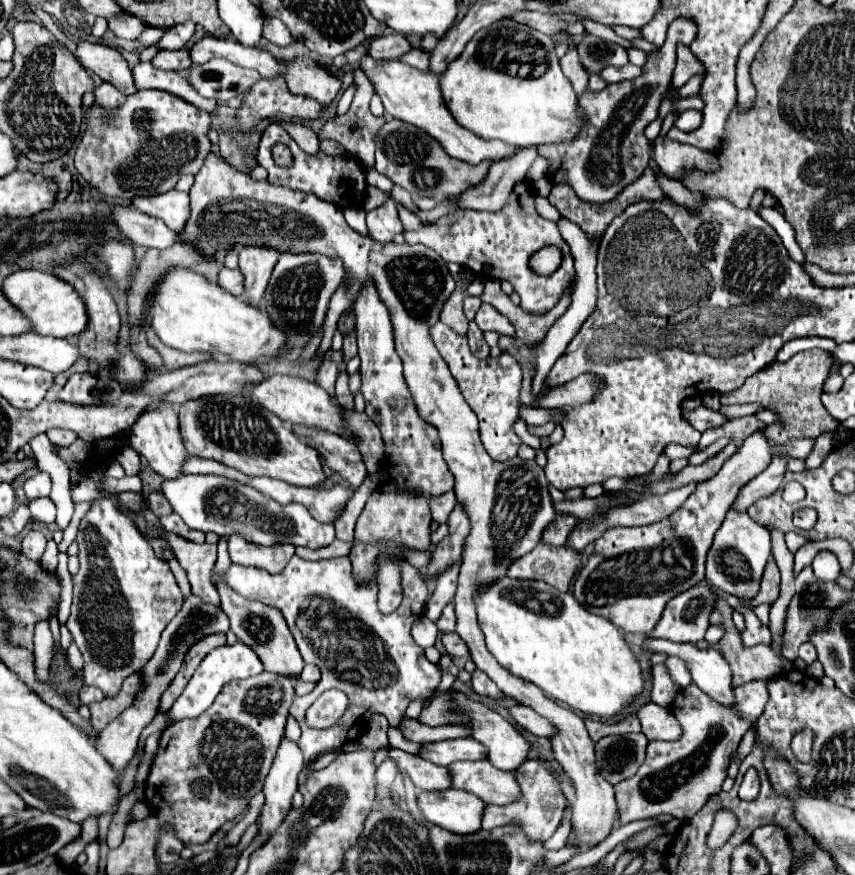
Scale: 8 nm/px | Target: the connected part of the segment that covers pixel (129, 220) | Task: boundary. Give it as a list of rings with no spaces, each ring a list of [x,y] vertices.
[[[116,206],[112,218],[120,232],[140,248],[166,250],[178,242],[178,234],[174,230],[168,230],[164,222],[154,216],[142,214],[132,206]]]

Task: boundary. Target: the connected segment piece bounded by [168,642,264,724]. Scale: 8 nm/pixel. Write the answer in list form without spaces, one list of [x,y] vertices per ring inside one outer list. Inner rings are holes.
[[[236,642],[232,646],[220,646],[216,650],[212,650],[204,660],[202,664],[198,666],[198,670],[194,672],[192,680],[188,682],[188,686],[184,688],[182,696],[174,702],[174,706],[168,710],[170,714],[170,720],[168,724],[172,722],[178,722],[182,718],[196,718],[200,716],[202,712],[206,712],[206,708],[212,706],[214,698],[218,696],[218,692],[222,690],[222,686],[230,680],[240,680],[240,678],[250,678],[250,676],[256,676],[260,674],[264,668],[262,668],[262,662],[260,658],[254,654],[254,650],[242,642]]]

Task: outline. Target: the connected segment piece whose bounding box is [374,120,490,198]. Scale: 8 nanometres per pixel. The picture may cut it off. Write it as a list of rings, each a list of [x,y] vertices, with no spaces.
[[[388,120],[376,134],[374,168],[380,170],[380,174],[388,176],[394,184],[408,190],[414,198],[418,198],[418,196],[444,198],[444,196],[462,194],[470,186],[484,180],[488,166],[490,166],[490,162],[472,166],[472,164],[450,158],[444,150],[440,150],[440,144],[436,140],[432,140],[426,132],[418,130],[412,124],[406,124],[402,120]]]

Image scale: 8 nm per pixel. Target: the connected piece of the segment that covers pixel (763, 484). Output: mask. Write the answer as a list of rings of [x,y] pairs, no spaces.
[[[774,456],[770,466],[758,474],[756,478],[752,478],[748,484],[744,484],[744,488],[740,490],[738,498],[736,498],[736,510],[738,512],[744,512],[750,504],[754,504],[758,498],[764,498],[764,496],[770,496],[782,482],[782,476],[786,472],[786,462],[788,458],[780,458],[780,456]]]

